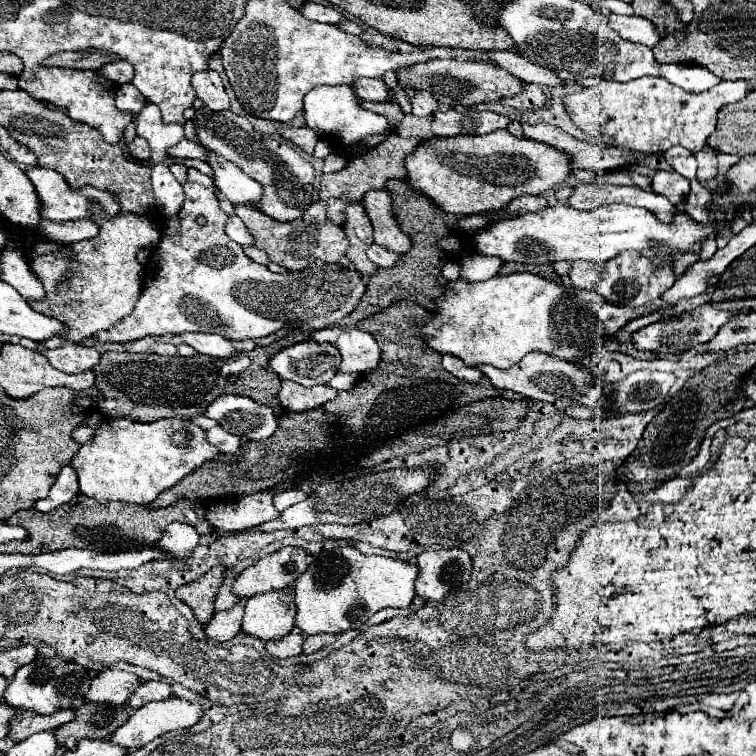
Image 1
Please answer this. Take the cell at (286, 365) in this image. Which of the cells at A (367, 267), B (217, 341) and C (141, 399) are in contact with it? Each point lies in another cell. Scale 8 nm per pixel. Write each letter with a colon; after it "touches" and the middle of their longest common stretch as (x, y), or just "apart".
A: apart
B: apart
C: touches (273, 357)

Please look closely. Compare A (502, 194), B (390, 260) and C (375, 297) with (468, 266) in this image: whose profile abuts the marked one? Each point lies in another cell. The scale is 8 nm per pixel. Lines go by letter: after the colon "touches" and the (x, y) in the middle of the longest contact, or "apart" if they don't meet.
A: apart
B: apart
C: touches (466, 256)

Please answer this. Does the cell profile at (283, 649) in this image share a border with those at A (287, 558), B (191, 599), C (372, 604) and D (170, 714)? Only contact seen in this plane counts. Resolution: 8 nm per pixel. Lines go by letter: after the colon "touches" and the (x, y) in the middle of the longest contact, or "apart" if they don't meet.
A: apart
B: apart
C: touches (300, 631)
D: apart

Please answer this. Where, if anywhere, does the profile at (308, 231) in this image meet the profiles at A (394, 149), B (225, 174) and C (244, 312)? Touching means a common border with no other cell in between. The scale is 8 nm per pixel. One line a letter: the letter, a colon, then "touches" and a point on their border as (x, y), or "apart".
A: touches (327, 215)
B: touches (246, 205)
C: touches (299, 269)

